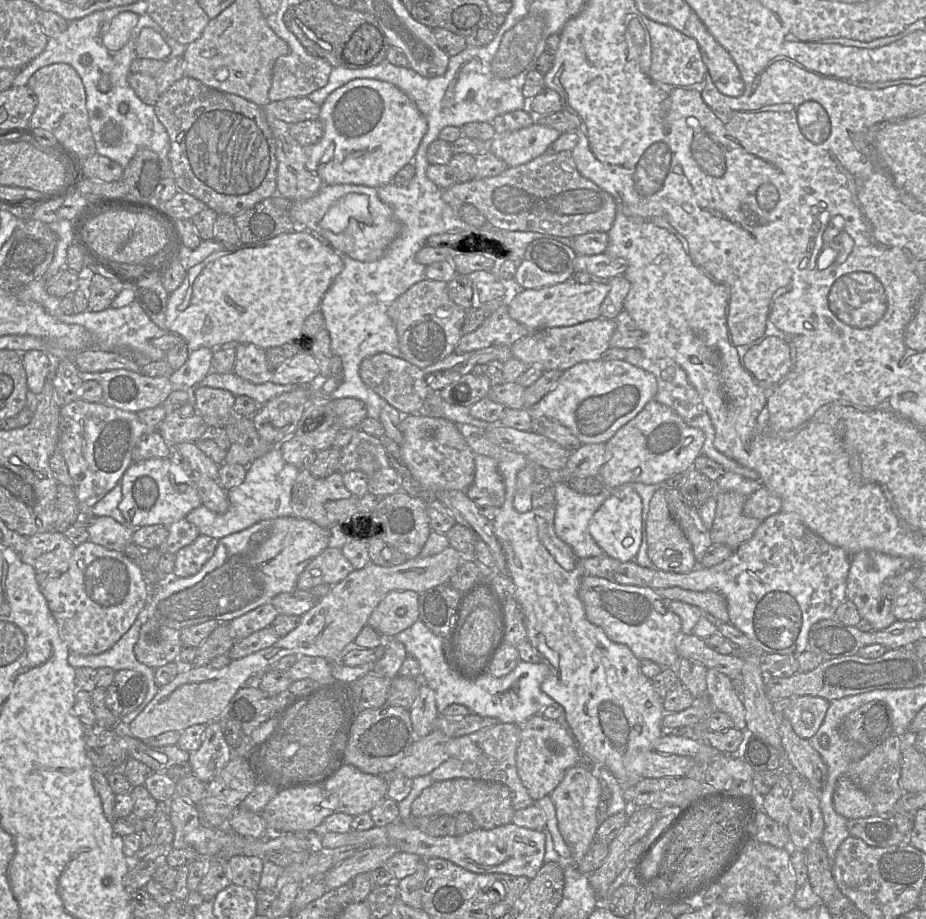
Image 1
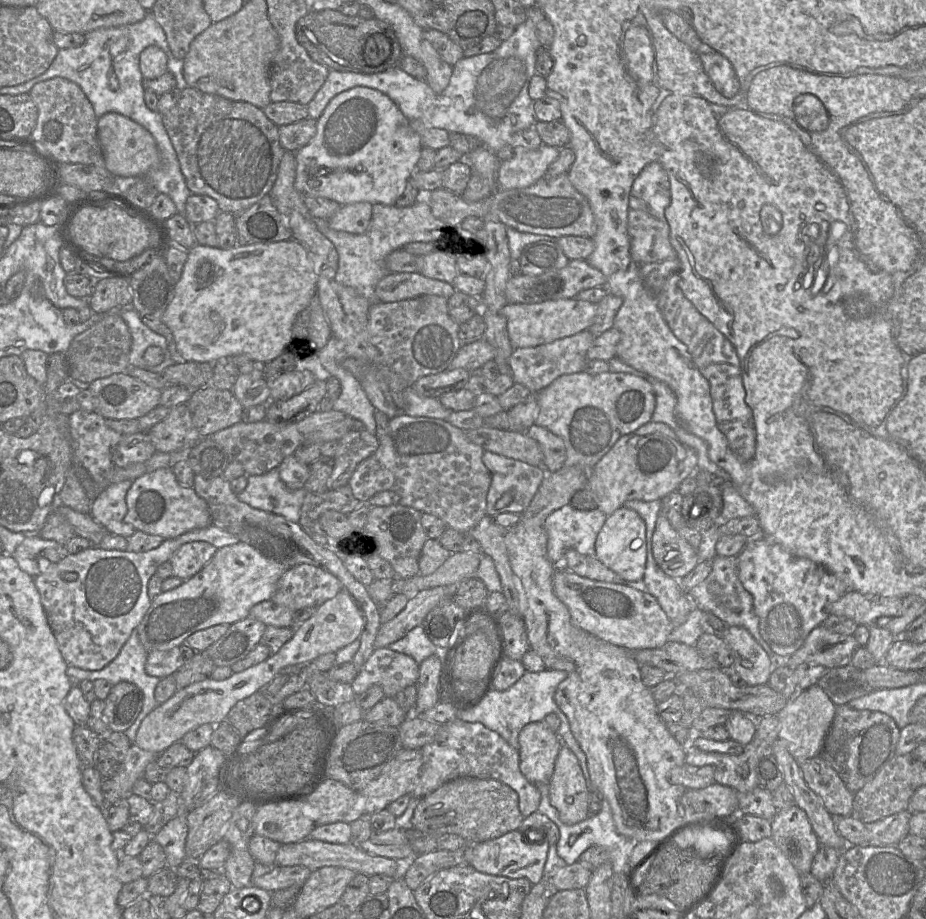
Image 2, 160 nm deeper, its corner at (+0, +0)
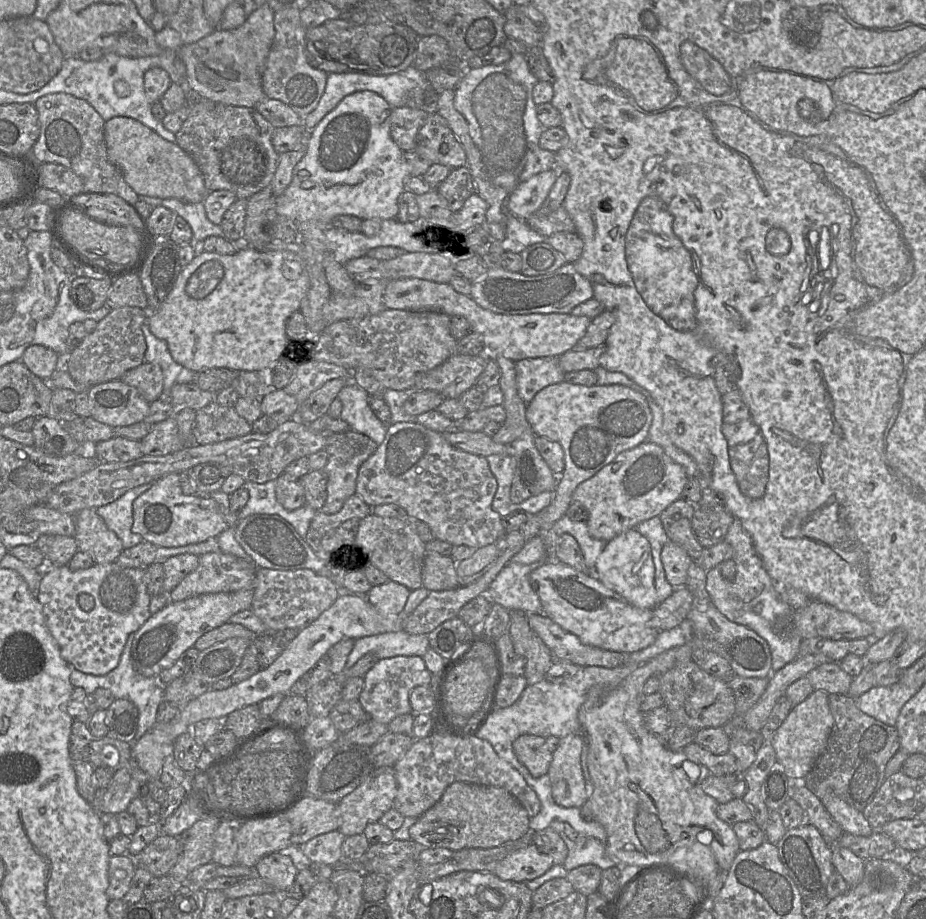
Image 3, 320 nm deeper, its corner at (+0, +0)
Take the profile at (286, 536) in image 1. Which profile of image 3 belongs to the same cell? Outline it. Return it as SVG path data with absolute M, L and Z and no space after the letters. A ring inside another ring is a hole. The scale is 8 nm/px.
M247 589L232 593L205 594L180 602L170 602L159 612L152 614L144 625L134 633L134 641L131 647L134 669L142 676L158 677L163 670L172 667L187 649L193 647L202 635L229 622L230 617L234 614L251 609L253 596L254 589Z

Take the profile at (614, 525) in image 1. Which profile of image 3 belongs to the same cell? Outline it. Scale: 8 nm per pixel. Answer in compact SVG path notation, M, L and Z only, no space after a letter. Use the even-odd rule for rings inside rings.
M636 528L629 529L606 542L595 566L595 577L628 603L641 609L653 609L657 606L654 576L651 545Z

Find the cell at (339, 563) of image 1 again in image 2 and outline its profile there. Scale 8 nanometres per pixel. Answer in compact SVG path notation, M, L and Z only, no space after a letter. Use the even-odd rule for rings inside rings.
M299 564L279 578L271 600L292 611L306 607L319 607L342 589L339 580L328 571L311 565Z

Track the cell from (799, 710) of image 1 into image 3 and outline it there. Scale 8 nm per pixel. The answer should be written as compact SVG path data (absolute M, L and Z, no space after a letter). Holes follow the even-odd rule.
M814 690L804 701L793 706L790 713L773 733L772 745L776 760L784 767L789 778L803 779L827 745L834 725L829 707L829 694L824 690Z

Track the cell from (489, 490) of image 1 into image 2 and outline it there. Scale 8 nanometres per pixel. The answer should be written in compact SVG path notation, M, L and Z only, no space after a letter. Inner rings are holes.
M489 451L483 452L482 461L491 475L486 498L486 514L490 517L502 513L522 514L547 475L542 466L532 466ZM506 492L512 493L513 501L505 508L497 509L496 503Z

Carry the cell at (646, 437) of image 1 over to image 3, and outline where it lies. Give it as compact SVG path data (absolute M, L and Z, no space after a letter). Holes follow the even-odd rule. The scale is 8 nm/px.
M645 441L635 448L621 452L594 476L582 482L574 491L571 502L581 503L589 512L589 534L606 542L641 522L659 516L671 503L681 498L688 476L682 465L673 461L659 445Z

